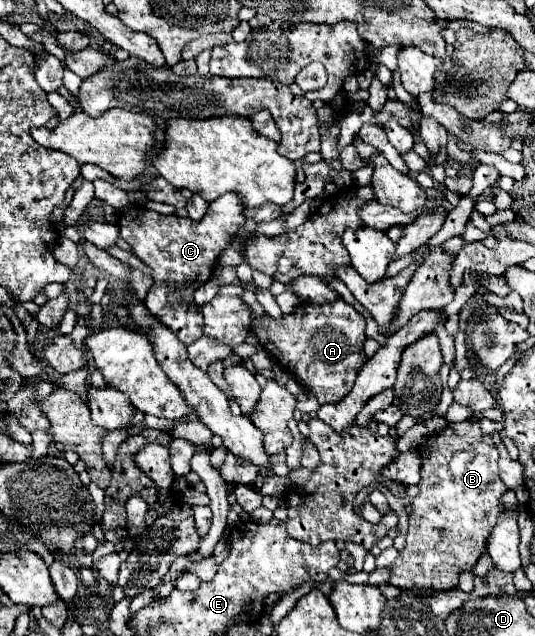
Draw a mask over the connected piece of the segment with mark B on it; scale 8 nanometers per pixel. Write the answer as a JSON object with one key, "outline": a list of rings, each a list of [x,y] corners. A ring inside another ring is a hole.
{"outline":[[[462,421],[450,423],[442,433],[428,439],[418,449],[422,457],[422,479],[418,483],[420,493],[412,501],[410,527],[406,545],[398,551],[396,561],[390,565],[390,585],[398,589],[432,589],[446,591],[458,585],[460,571],[472,571],[474,563],[486,551],[486,539],[492,533],[500,515],[500,497],[506,491],[498,475],[498,449],[492,435],[482,433],[480,423]]]}

